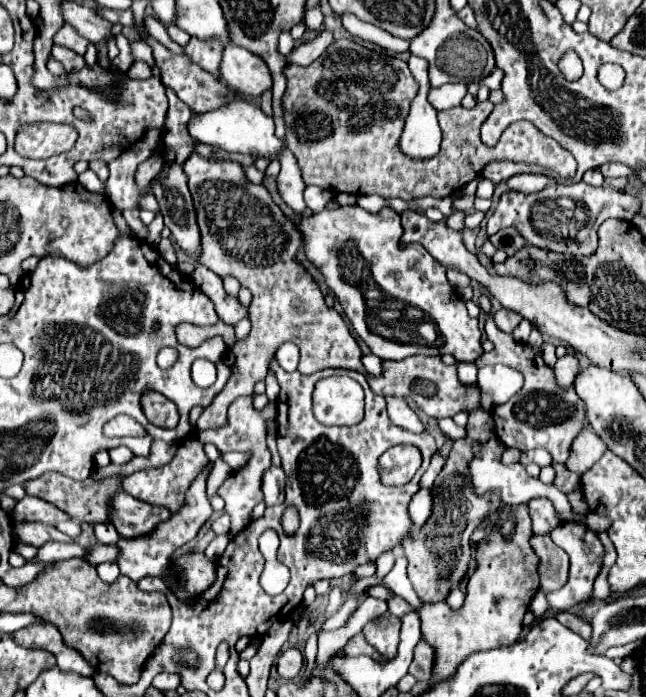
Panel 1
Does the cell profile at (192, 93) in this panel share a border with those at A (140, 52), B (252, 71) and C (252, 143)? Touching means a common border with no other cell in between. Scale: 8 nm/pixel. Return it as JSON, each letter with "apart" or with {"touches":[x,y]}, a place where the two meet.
{"A":{"touches":[151,50]},"B":{"touches":[228,86]},"C":{"touches":[216,108]}}

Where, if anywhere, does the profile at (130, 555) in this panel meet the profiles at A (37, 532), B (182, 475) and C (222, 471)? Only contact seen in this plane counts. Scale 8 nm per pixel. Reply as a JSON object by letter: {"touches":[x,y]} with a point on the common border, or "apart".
{"A":"apart","B":{"touches":[187,490]},"C":{"touches":[206,481]}}

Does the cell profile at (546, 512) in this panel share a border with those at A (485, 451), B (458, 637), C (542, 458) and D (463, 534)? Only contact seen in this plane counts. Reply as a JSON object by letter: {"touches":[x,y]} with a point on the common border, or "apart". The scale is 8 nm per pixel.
{"A":{"touches":[551,502]},"B":{"touches":[531,519]},"C":"apart","D":"apart"}

